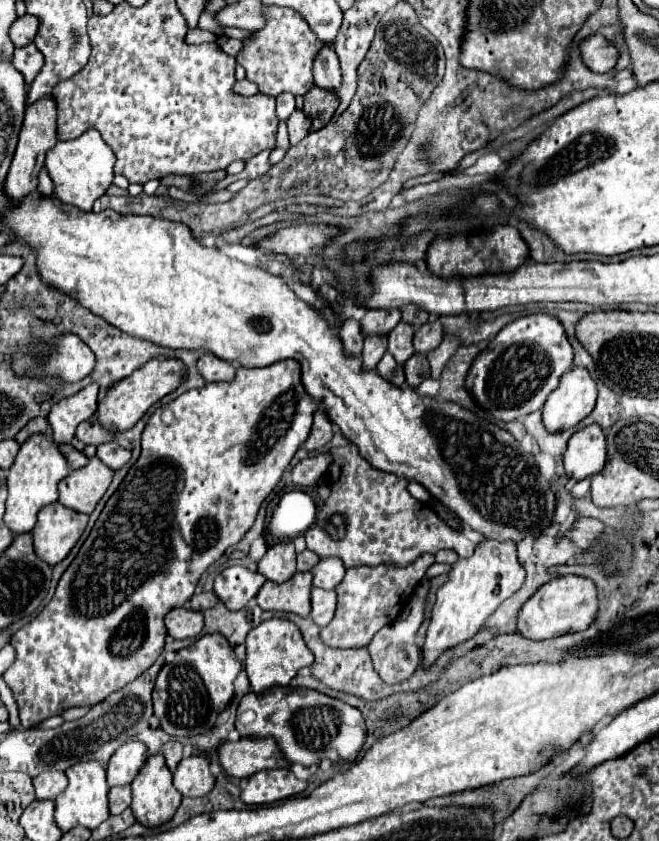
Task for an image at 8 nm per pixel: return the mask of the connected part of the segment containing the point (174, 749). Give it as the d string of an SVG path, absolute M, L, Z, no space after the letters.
M169 741L169 743L163 745L163 751L161 753L163 753L165 761L167 761L167 767L171 771L175 771L175 767L179 765L179 761L183 759L181 757L181 743L179 741Z

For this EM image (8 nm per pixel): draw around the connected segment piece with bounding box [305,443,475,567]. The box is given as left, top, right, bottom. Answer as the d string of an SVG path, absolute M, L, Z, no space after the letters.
M355 445L335 447L329 449L331 463L327 471L327 483L331 487L329 499L321 505L315 523L305 531L307 549L317 553L319 557L339 557L345 567L377 567L377 565L393 565L393 567L407 567L423 553L437 553L441 549L455 549L459 557L471 557L475 545L463 537L463 533L453 531L427 503L417 501L409 491L409 479L379 471L367 463L359 455Z

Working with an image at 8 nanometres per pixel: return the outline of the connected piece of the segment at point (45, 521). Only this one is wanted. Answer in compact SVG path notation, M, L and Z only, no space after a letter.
M57 503L43 507L39 511L39 521L31 531L39 559L49 565L63 561L85 531L87 521L87 515L59 507Z

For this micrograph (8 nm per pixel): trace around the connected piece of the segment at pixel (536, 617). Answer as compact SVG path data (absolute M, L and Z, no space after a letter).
M579 575L553 577L549 583L539 587L527 603L523 603L517 615L517 629L527 639L551 639L563 633L583 631L597 617L597 589L591 579Z

